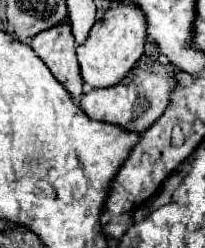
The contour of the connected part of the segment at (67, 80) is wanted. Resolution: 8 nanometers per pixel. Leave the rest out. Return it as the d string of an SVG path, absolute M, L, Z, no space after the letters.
M60 24L58 28L50 28L48 32L34 36L30 46L36 56L48 66L52 76L60 80L60 84L76 100L82 94L84 82L76 60L76 42L72 40L70 24Z

